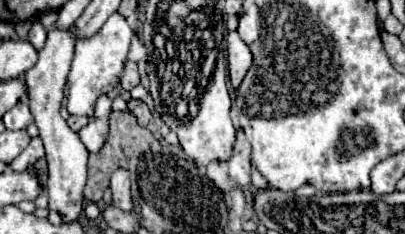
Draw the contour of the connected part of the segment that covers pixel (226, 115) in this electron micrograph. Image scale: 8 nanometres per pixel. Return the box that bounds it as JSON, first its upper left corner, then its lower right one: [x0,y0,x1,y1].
[162,55,236,167]

